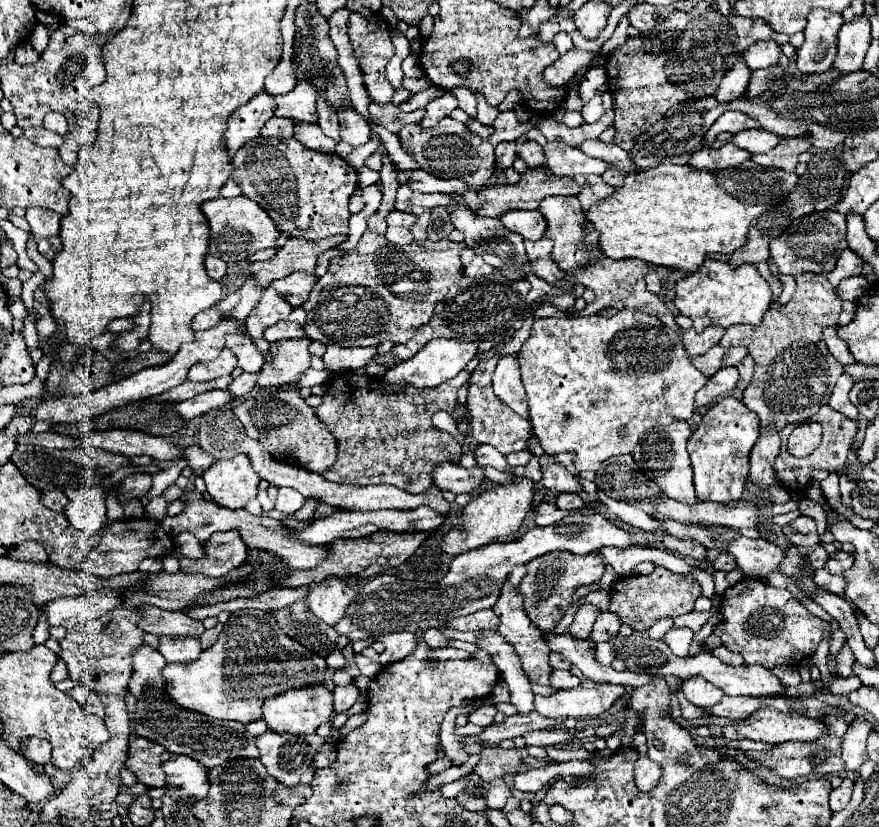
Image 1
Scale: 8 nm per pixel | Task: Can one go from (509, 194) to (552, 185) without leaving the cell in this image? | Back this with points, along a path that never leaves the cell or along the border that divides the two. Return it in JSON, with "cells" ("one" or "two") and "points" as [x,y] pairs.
{"cells":"one","points":[[531,194]]}

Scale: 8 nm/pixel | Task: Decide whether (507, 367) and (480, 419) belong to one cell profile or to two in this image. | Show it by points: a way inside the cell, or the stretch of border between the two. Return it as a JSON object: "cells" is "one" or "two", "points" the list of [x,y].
{"cells":"two","points":[[500,356],[492,376],[492,390],[517,415],[528,418]]}

